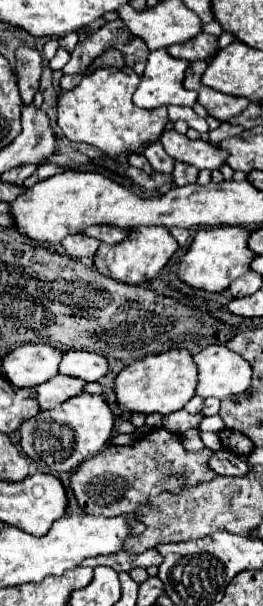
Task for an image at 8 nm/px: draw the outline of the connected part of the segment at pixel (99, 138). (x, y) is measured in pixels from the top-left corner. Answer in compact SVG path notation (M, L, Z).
M99 69L83 77L83 81L71 89L63 91L59 97L59 127L69 141L83 141L99 147L105 155L117 157L125 151L137 151L151 143L157 143L169 121L167 107L159 109L139 109L133 103L133 93L137 89L137 75L129 69Z

